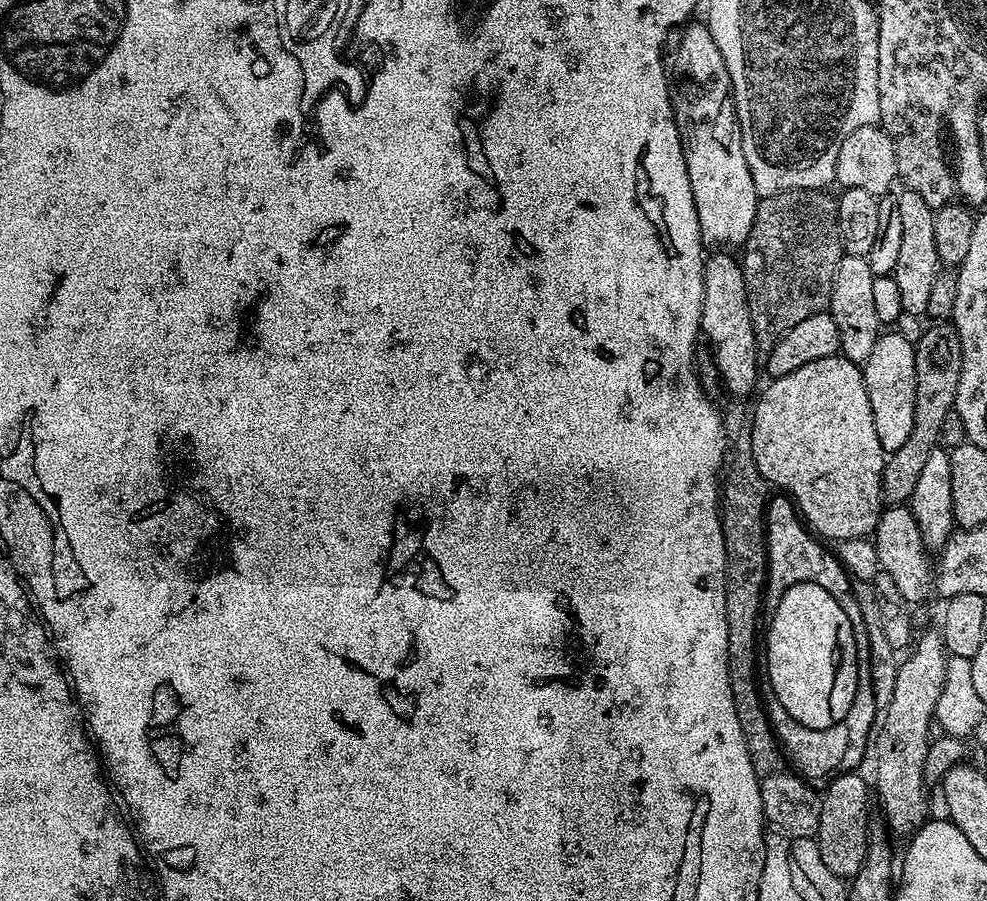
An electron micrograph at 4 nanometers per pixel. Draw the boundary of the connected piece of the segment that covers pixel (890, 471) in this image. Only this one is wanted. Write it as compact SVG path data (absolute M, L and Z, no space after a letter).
M932 322L923 329L920 339L914 345L914 378L916 397L914 398L914 430L897 452L891 453L884 462L884 495L888 502L908 502L918 483L918 474L926 458L941 443L940 427L948 411L955 409L958 382L962 378L964 359L962 342L956 333L956 325L951 322Z

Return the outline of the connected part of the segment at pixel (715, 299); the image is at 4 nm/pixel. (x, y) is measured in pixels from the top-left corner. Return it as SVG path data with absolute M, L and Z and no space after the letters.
M716 250L704 261L704 305L700 319L700 331L703 339L708 339L712 346L712 354L716 358L716 368L724 379L724 384L736 396L748 396L755 393L756 375L762 372L756 352L754 330L751 326L750 306L747 305L746 282L743 280L743 270L737 257L727 256L727 251Z

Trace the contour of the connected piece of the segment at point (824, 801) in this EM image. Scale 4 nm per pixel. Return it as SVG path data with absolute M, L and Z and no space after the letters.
M848 770L843 774L836 774L827 781L828 793L823 793L820 802L820 821L818 822L818 830L814 837L818 850L822 854L822 862L826 862L826 870L830 870L830 874L841 878L851 878L858 874L858 870L862 870L862 862L866 858L866 850L868 849L868 830L870 827L870 819L868 820L868 792L870 796L870 784L860 777L861 773L856 770Z

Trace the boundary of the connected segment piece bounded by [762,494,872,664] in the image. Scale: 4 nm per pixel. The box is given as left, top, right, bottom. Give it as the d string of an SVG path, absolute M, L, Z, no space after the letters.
M776 494L769 499L766 523L770 551L763 611L770 614L778 606L782 594L790 590L790 586L798 582L814 582L814 586L822 586L822 590L829 592L834 602L838 602L838 606L846 610L846 618L850 618L850 630L854 630L854 646L858 650L858 660L864 660L864 664L870 664L870 650L872 649L868 637L870 624L869 621L864 621L864 612L860 609L855 594L852 593L854 584L847 570L841 566L835 555L829 549L827 552L823 548L825 545L809 531L797 505L787 495Z

